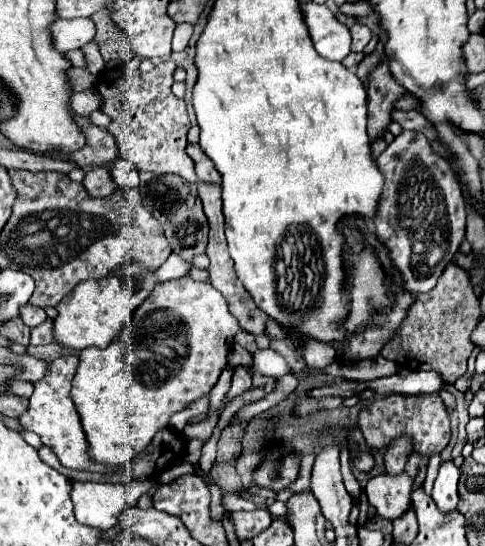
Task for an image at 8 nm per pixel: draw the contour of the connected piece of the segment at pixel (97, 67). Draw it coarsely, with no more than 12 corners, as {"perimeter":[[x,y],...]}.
{"perimeter":[[94,41],[84,47],[88,69],[94,75],[104,71],[106,63]]}

